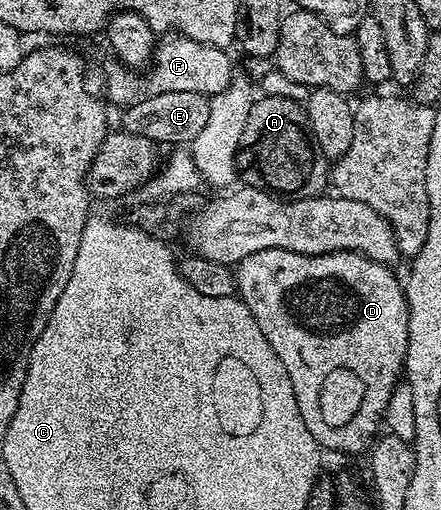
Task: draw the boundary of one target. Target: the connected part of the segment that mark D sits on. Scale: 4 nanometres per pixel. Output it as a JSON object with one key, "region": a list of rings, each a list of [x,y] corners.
{"region":[[[264,250],[247,256],[236,263],[235,277],[237,294],[248,308],[249,314],[255,316],[257,330],[263,332],[265,345],[275,348],[275,356],[287,368],[287,376],[291,380],[291,388],[295,392],[295,404],[299,404],[299,416],[303,416],[303,424],[307,424],[307,432],[315,436],[318,447],[338,450],[341,454],[357,454],[360,450],[370,449],[371,443],[378,437],[383,426],[385,409],[391,400],[399,379],[405,369],[405,353],[409,343],[409,305],[405,299],[405,287],[402,279],[393,275],[390,267],[379,264],[375,260],[367,260],[361,254],[351,252],[335,252],[334,254],[300,254],[286,250]]]}

